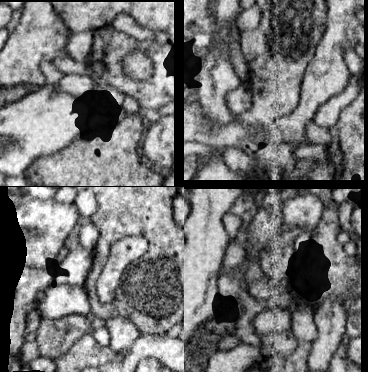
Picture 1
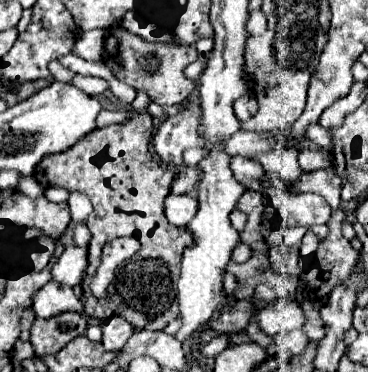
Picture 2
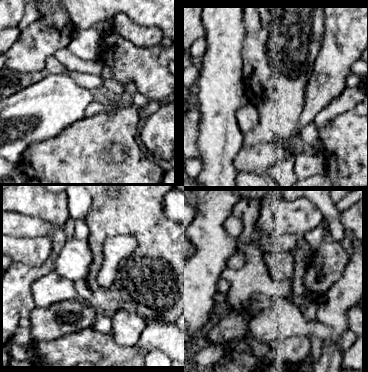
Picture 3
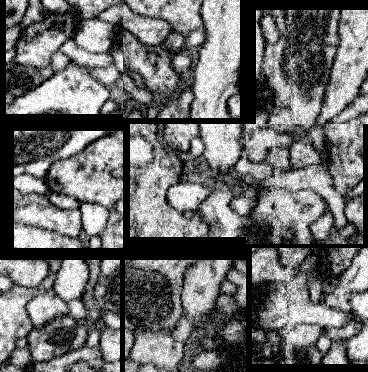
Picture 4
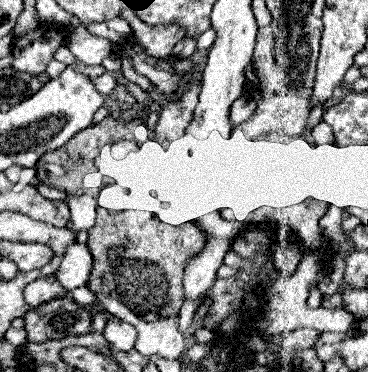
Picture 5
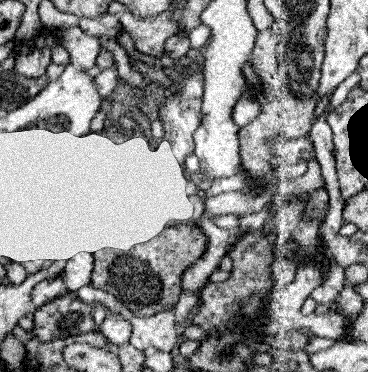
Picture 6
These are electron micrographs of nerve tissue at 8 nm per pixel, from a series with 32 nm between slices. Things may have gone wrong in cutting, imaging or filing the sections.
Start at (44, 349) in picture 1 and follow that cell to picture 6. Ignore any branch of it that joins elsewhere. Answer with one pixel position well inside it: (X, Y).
(65, 316)

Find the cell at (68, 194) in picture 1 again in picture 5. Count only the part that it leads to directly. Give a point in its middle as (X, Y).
(47, 191)

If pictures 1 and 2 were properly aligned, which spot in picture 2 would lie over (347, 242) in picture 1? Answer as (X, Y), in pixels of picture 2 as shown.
(354, 239)

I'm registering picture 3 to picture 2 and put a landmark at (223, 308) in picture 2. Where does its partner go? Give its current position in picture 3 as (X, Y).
(219, 315)

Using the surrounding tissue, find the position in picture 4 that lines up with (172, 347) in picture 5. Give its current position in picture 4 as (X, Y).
(170, 354)

